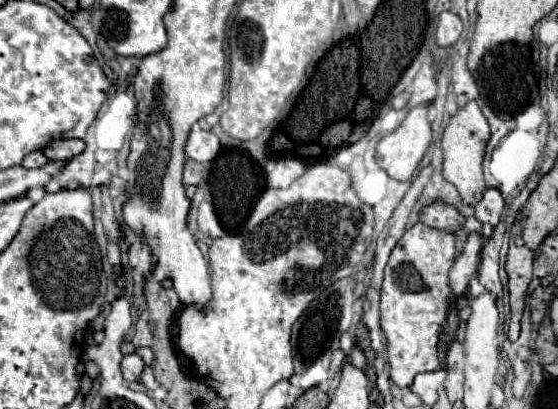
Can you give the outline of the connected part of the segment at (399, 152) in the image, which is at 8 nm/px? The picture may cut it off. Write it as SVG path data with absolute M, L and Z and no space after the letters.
M421 104L421 106L415 106L409 110L403 124L395 132L383 136L377 142L377 162L383 170L387 170L387 174L391 178L411 180L423 154L427 152L429 144L431 144L431 108L429 108L429 104Z

